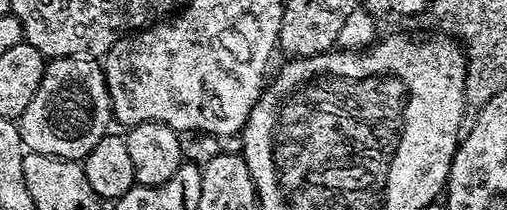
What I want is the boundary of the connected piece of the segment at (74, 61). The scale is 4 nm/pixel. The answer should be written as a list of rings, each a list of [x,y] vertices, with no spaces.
[[[57,57],[48,60],[43,67],[41,87],[37,87],[37,95],[25,107],[25,111],[17,118],[24,146],[32,153],[62,157],[65,161],[79,161],[87,156],[102,137],[106,137],[113,118],[109,112],[111,100],[105,83],[103,66],[98,60],[90,57]]]

